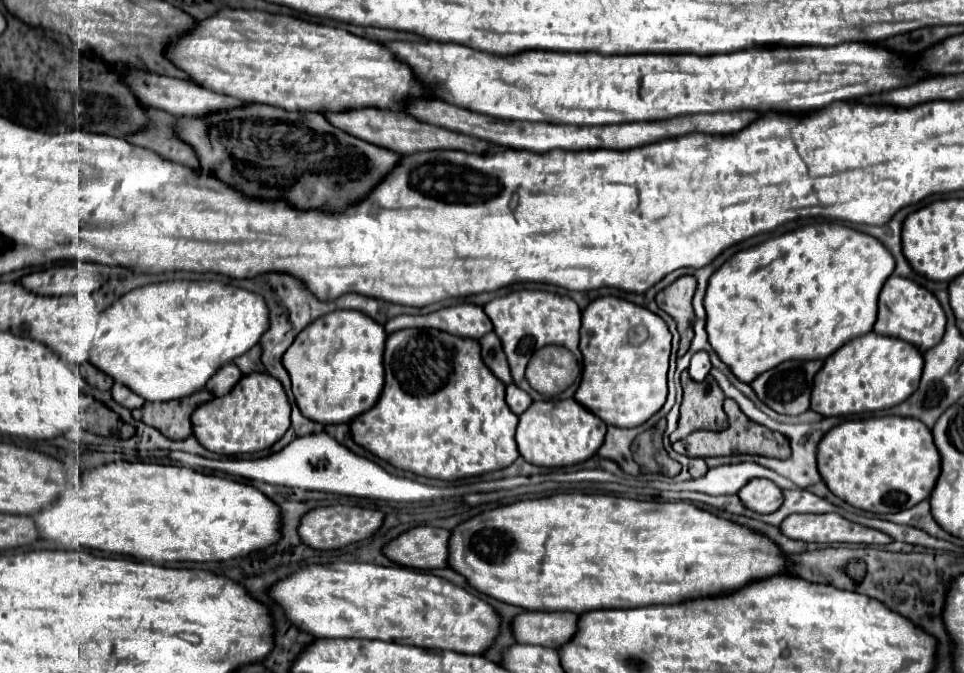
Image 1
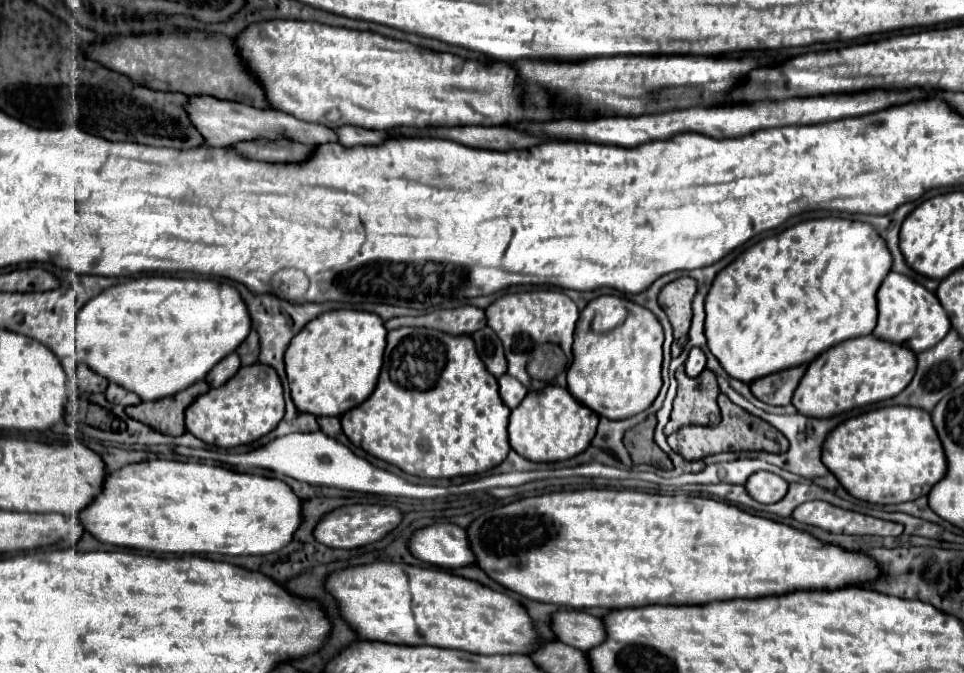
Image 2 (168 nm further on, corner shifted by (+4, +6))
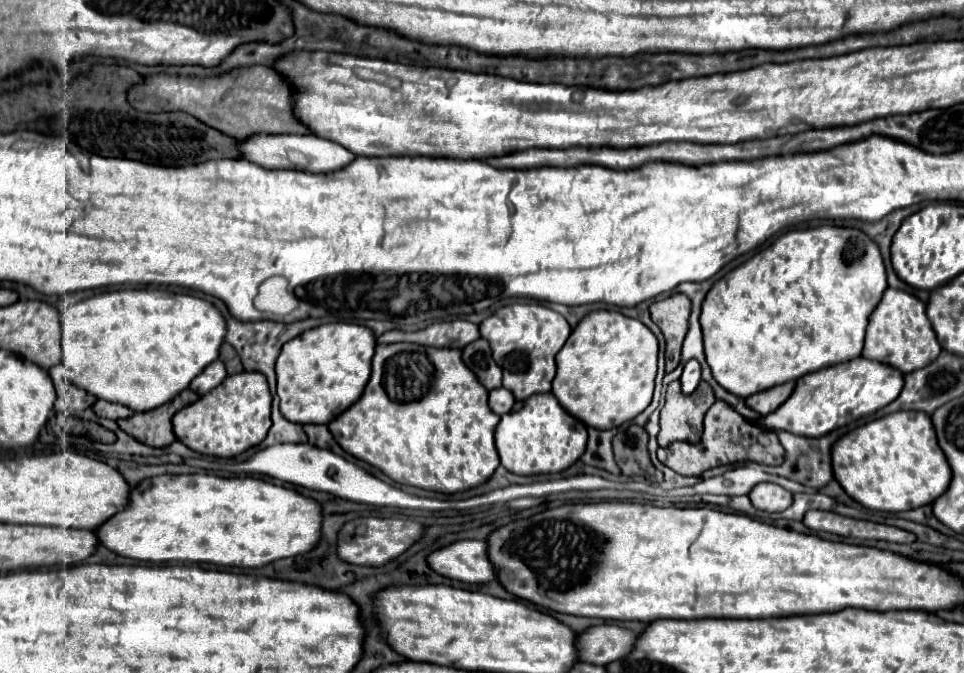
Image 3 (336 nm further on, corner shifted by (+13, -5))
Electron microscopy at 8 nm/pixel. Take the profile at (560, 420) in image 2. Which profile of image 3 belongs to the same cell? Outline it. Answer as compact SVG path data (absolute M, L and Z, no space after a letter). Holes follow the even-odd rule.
M533 394L513 412L501 416L495 428L495 444L501 464L521 476L561 472L575 464L585 452L587 426L561 408L553 394Z

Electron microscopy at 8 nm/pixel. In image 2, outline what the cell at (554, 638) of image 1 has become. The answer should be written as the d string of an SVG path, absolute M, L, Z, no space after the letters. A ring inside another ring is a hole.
M556 611L550 619L554 637L580 651L588 651L600 645L606 637L602 619L584 611Z

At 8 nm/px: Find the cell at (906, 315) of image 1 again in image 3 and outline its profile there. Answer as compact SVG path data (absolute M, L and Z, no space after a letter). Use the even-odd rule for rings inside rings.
M887 288L879 306L869 318L863 358L889 364L899 372L909 374L917 368L925 368L925 364L931 364L939 356L939 352L941 344L935 338L935 330L925 314L925 304L909 292Z

